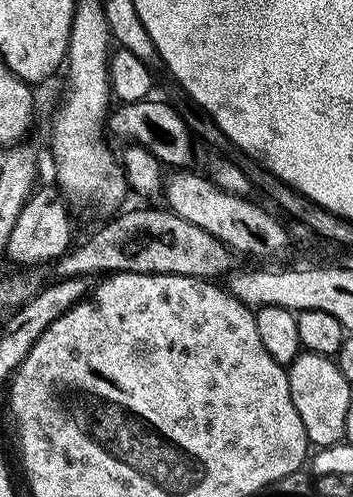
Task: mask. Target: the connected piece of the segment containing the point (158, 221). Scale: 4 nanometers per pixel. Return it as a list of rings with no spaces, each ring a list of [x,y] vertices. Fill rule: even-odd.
[[[137,207],[134,211],[122,210],[114,214],[110,223],[105,223],[94,235],[83,240],[81,244],[70,246],[69,250],[56,260],[55,273],[57,279],[79,279],[82,277],[104,277],[110,273],[147,273],[148,275],[186,275],[196,279],[220,280],[234,270],[234,252],[229,250],[223,241],[211,237],[211,233],[199,229],[199,225],[191,225],[191,221],[183,221],[175,212],[158,207]]]

